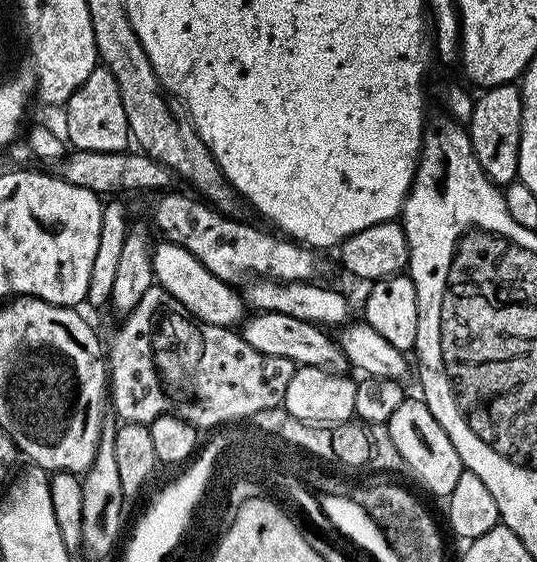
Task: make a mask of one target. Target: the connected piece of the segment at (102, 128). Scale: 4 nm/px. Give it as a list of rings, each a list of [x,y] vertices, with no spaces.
[[[102,64],[96,65],[89,80],[85,80],[85,84],[81,84],[77,92],[73,92],[73,96],[65,104],[66,110],[65,138],[75,150],[121,154],[132,145],[131,129],[125,120],[125,104],[121,104],[121,88],[117,88],[113,72],[109,72]]]

